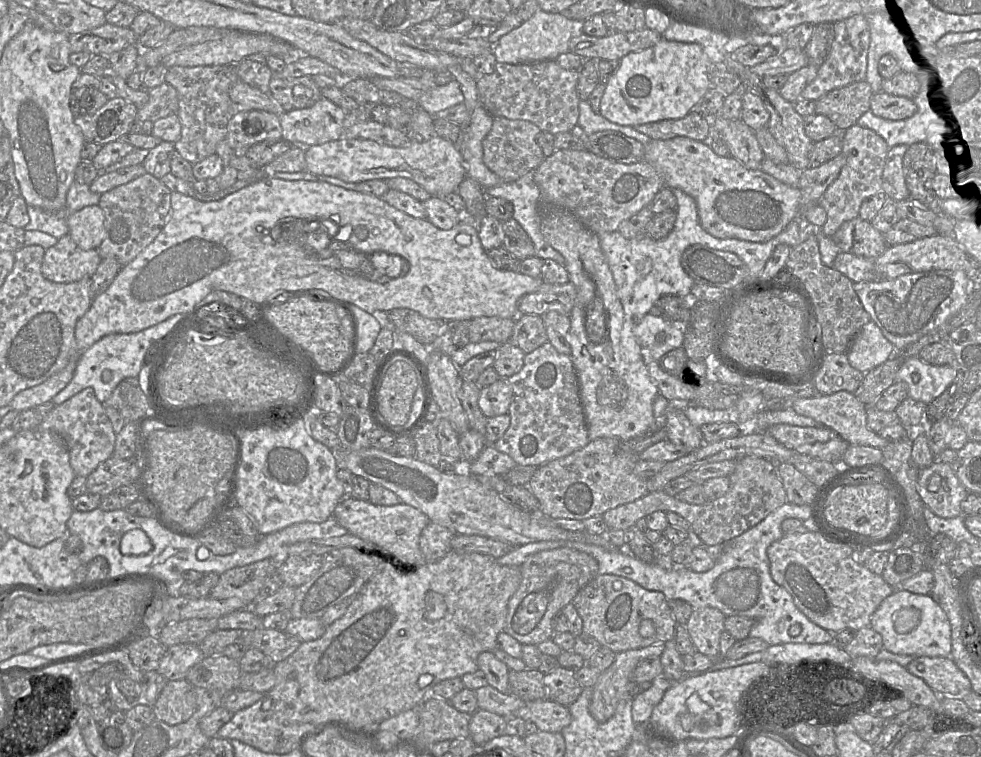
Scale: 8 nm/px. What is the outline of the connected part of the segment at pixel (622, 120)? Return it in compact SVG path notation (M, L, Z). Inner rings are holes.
M665 38L653 47L631 52L619 60L617 71L608 80L600 102L600 114L613 123L632 127L660 120L681 119L710 89L710 63L700 44L669 41Z

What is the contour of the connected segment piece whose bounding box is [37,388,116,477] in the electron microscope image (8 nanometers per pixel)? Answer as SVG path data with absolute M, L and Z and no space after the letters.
M85 388L55 406L37 429L53 431L63 439L69 451L70 465L76 476L88 477L100 463L113 455L116 434L103 404L96 398L92 388Z

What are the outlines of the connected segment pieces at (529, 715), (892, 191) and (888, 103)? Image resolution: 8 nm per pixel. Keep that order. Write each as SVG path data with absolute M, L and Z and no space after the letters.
M549 698L525 702L513 716L533 722L539 731L547 732L561 732L571 722L569 708Z
M905 145L889 149L882 175L882 190L890 197L890 201L910 199L910 192L903 170L903 159L907 150L908 147Z
M884 91L873 95L870 109L874 115L890 121L916 120L918 118L916 106Z

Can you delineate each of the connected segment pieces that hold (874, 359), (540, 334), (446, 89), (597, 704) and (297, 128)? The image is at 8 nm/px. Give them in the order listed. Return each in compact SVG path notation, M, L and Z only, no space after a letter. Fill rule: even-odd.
M870 320L854 337L846 354L849 364L865 374L892 358L895 351L877 324Z
M520 314L515 318L509 343L530 353L548 341L543 318L536 314Z
M425 70L419 78L424 84L424 93L417 102L420 108L432 117L439 111L464 103L464 95L459 82L452 79L445 85L437 85L435 83L436 74L435 71Z
M658 643L617 653L613 664L601 673L593 686L589 705L592 717L600 723L606 722L614 715L622 699L633 699L628 691L630 674L641 660L660 657L664 649L665 643Z
M321 97L308 108L285 111L280 117L282 139L309 147L338 140L344 133L345 111Z

